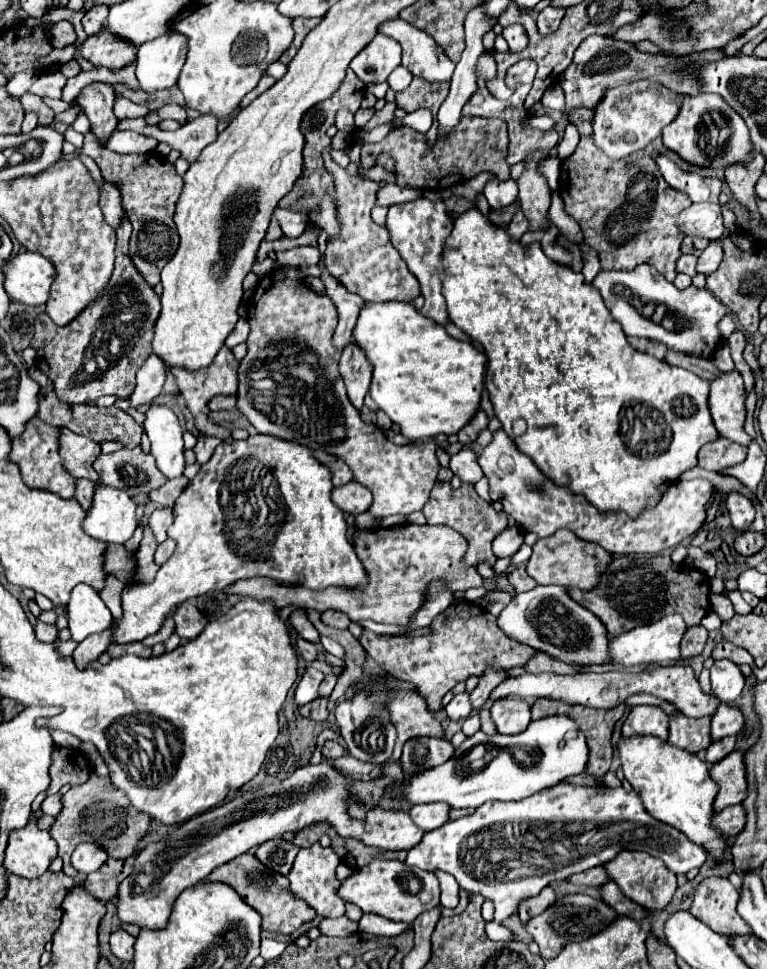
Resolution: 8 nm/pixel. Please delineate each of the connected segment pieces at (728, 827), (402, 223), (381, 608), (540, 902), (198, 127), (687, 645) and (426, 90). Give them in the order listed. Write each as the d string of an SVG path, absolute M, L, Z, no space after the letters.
M735 804L735 806L727 808L727 810L721 810L711 820L711 826L725 832L725 836L737 836L745 826L745 810L743 810L743 806Z
M419 198L415 202L403 202L403 204L393 204L389 206L387 212L387 222L385 226L391 232L391 242L407 262L409 270L415 274L415 278L421 284L421 294L425 296L425 306L421 308L421 314L435 320L439 326L445 326L447 320L447 308L445 308L445 298L441 294L441 276L445 272L443 268L443 248L445 240L449 238L453 230L453 218L445 210L445 204L431 202L427 198Z
M399 524L399 526L391 526L391 528L377 528L373 532L361 532L353 538L353 546L357 548L357 556L363 562L363 566L369 568L369 584L363 590L335 590L335 586L331 586L331 590L323 590L323 592L313 592L301 586L281 586L271 578L249 578L249 580L239 580L231 586L225 588L225 594L241 594L241 596L251 596L259 602L273 602L277 608L283 606L297 606L303 610L317 610L317 612L325 612L327 608L335 608L345 612L351 620L361 622L361 620L375 620L375 622L385 622L385 624L407 624L409 616L417 610L417 606L421 606L423 600L423 592L429 586L431 580L435 578L445 578L449 588L453 592L463 592L469 588L477 588L483 584L483 578L477 574L475 568L467 568L463 566L463 554L467 550L467 540L451 530L449 526L417 526L417 524Z
M545 886L541 890L539 896L533 896L533 898L527 898L519 904L519 916L521 916L521 922L527 922L529 916L535 916L539 914L539 910L547 908L551 902L555 902L555 892L551 886Z
M201 114L195 120L187 120L181 128L177 128L173 132L165 132L159 126L147 126L143 118L121 120L117 128L133 130L133 132L139 132L143 136L151 136L157 142L165 142L167 146L177 150L183 160L193 164L199 158L201 150L205 146L209 146L211 142L215 142L215 138L217 138L217 116Z
M689 626L681 640L681 658L693 658L701 654L707 642L707 630L703 626Z
M413 78L413 82L409 84L409 88L405 88L403 92L397 94L397 106L413 112L419 108L427 108L431 112L437 112L441 102L447 98L449 92L449 84L447 82L423 82L421 78Z

